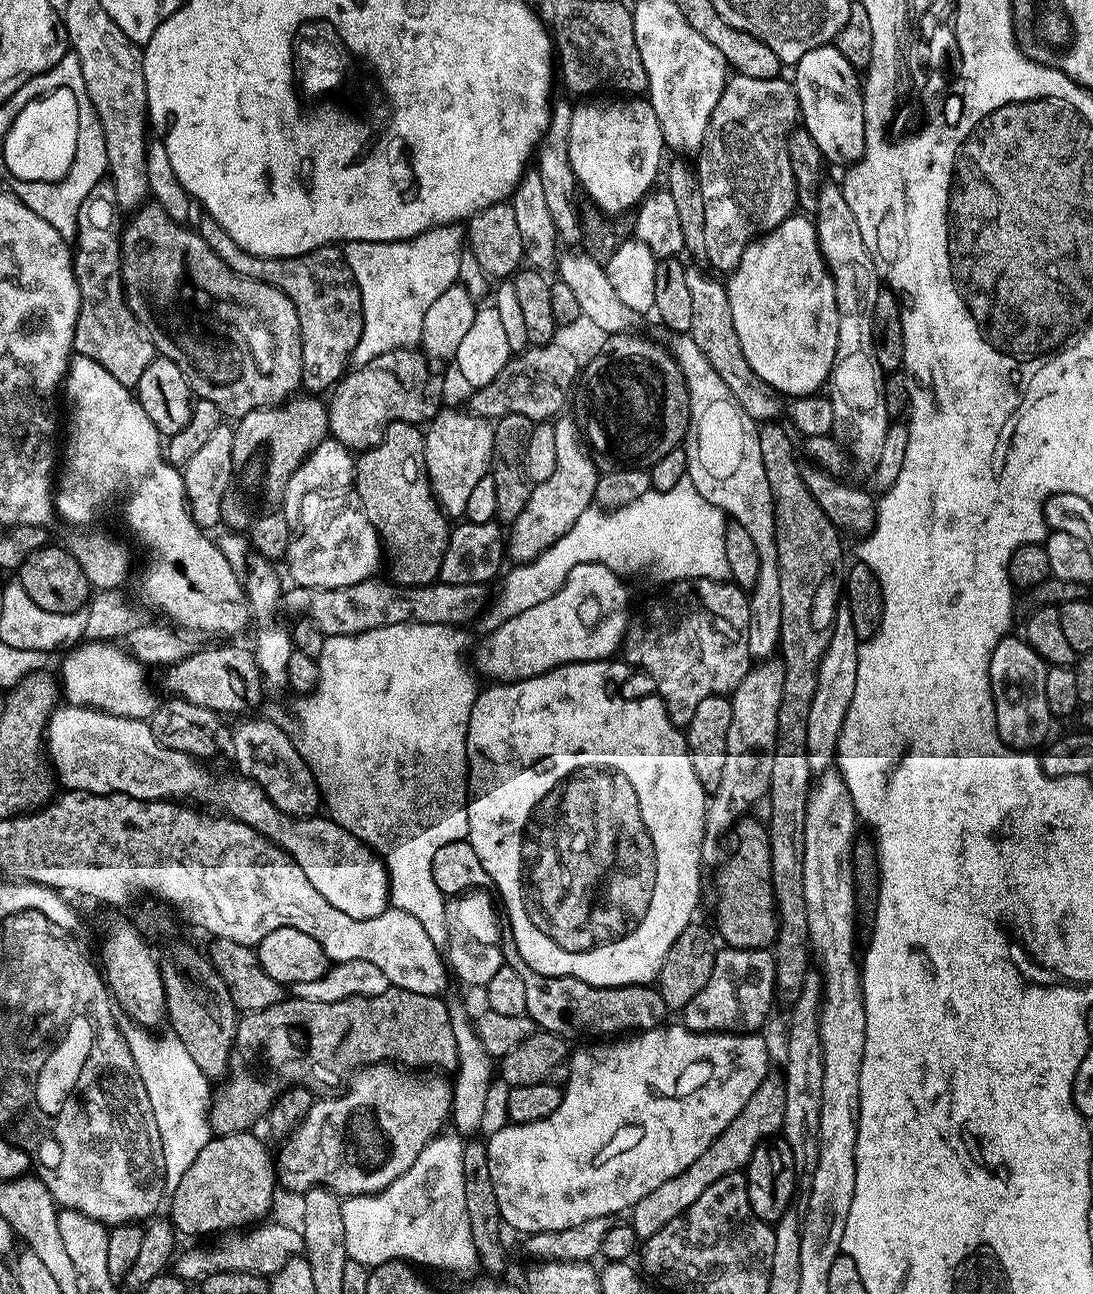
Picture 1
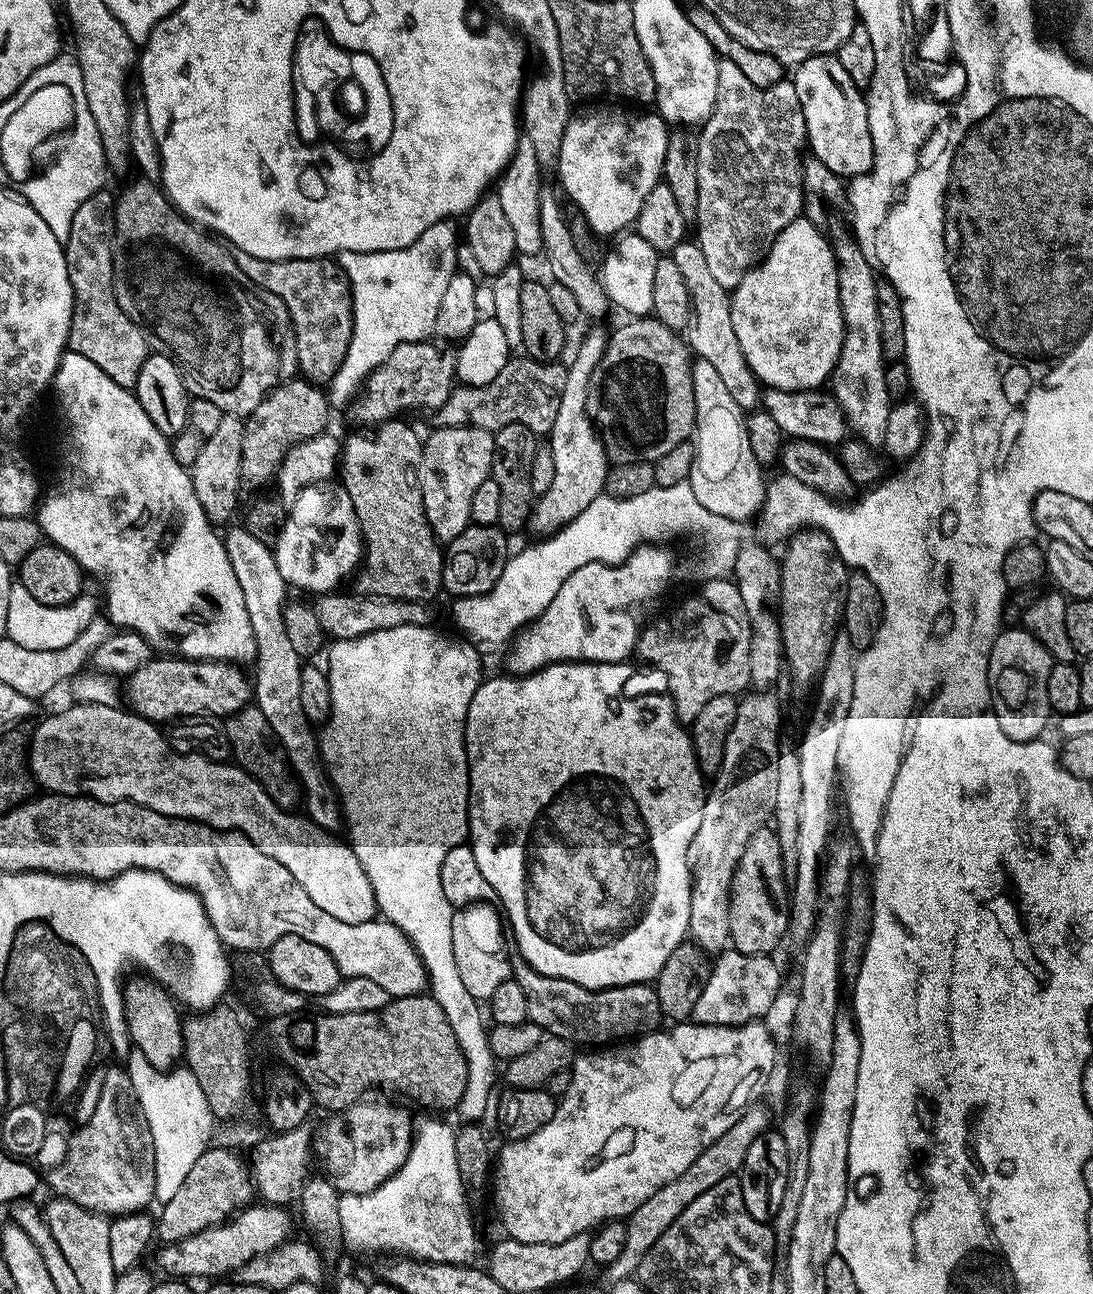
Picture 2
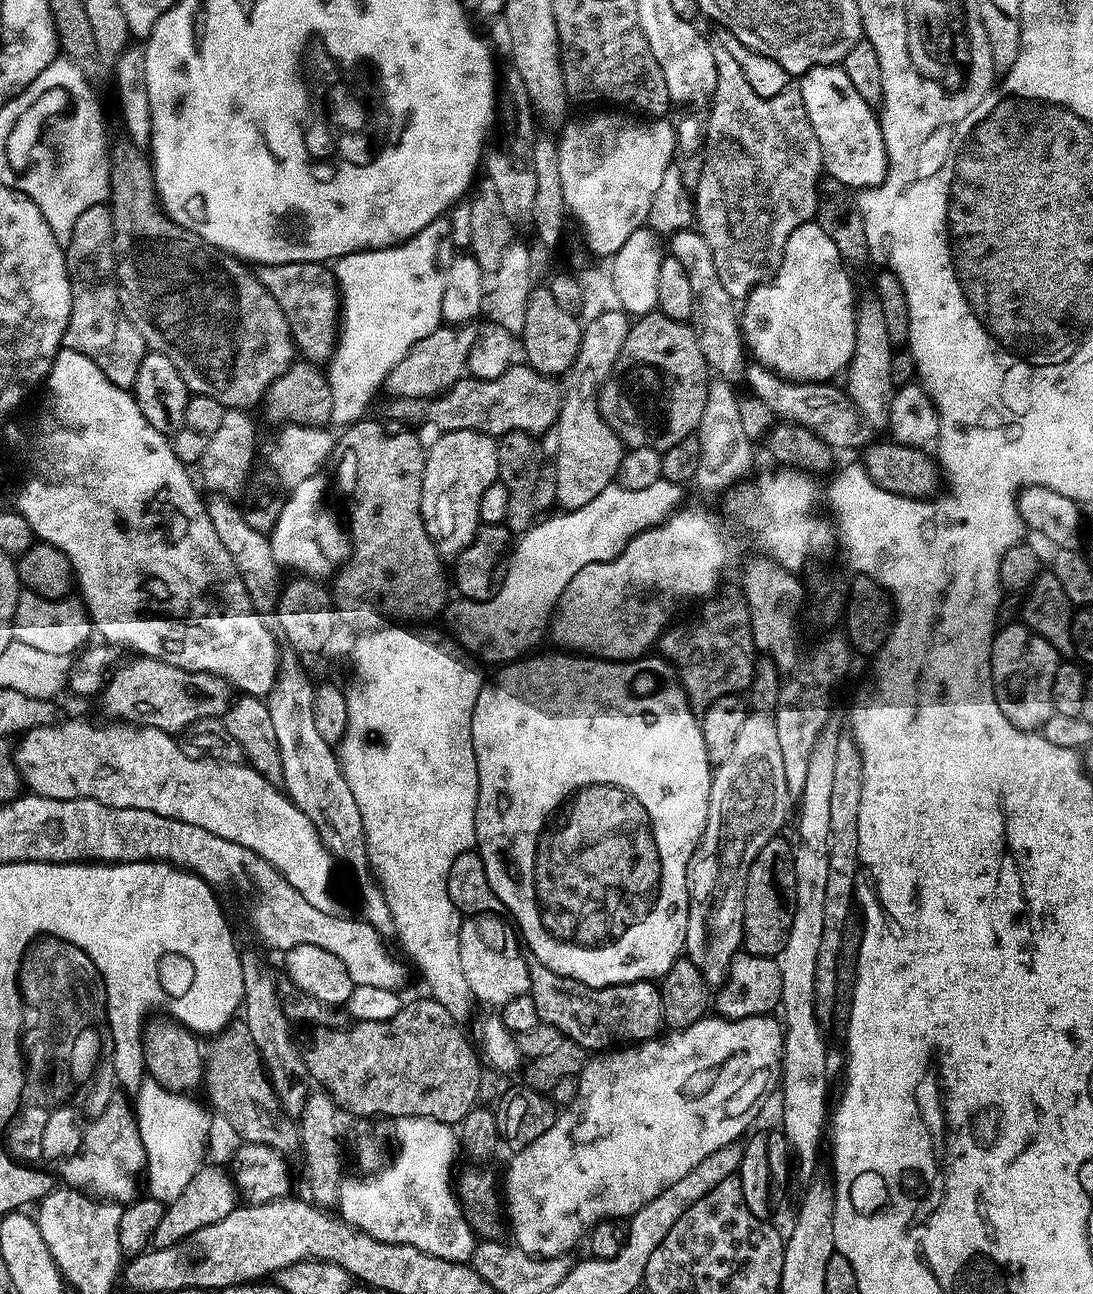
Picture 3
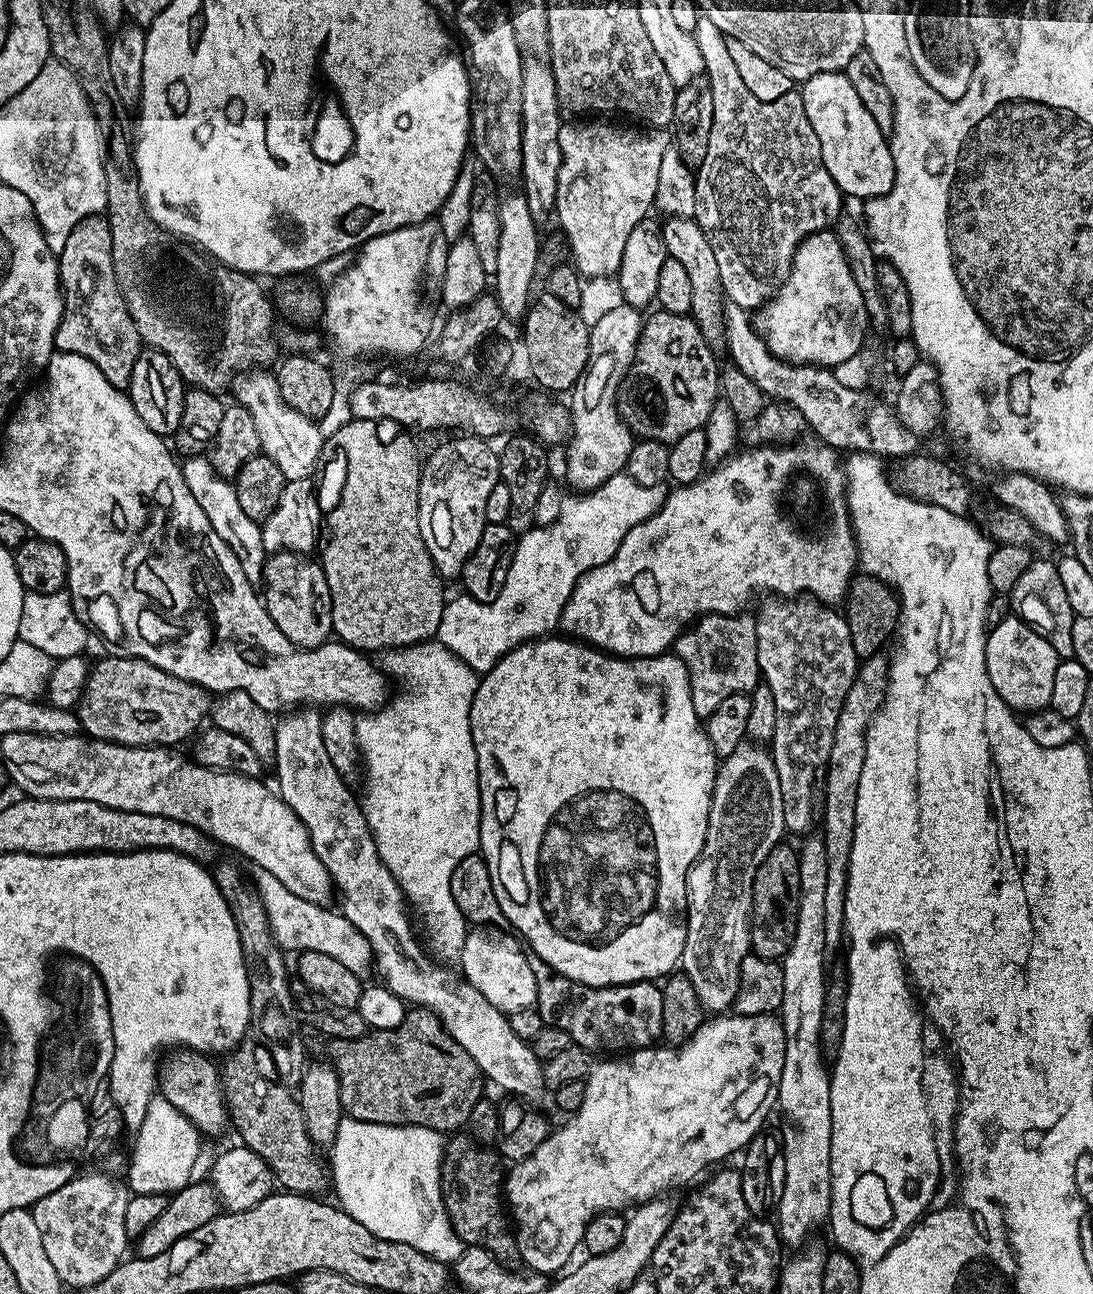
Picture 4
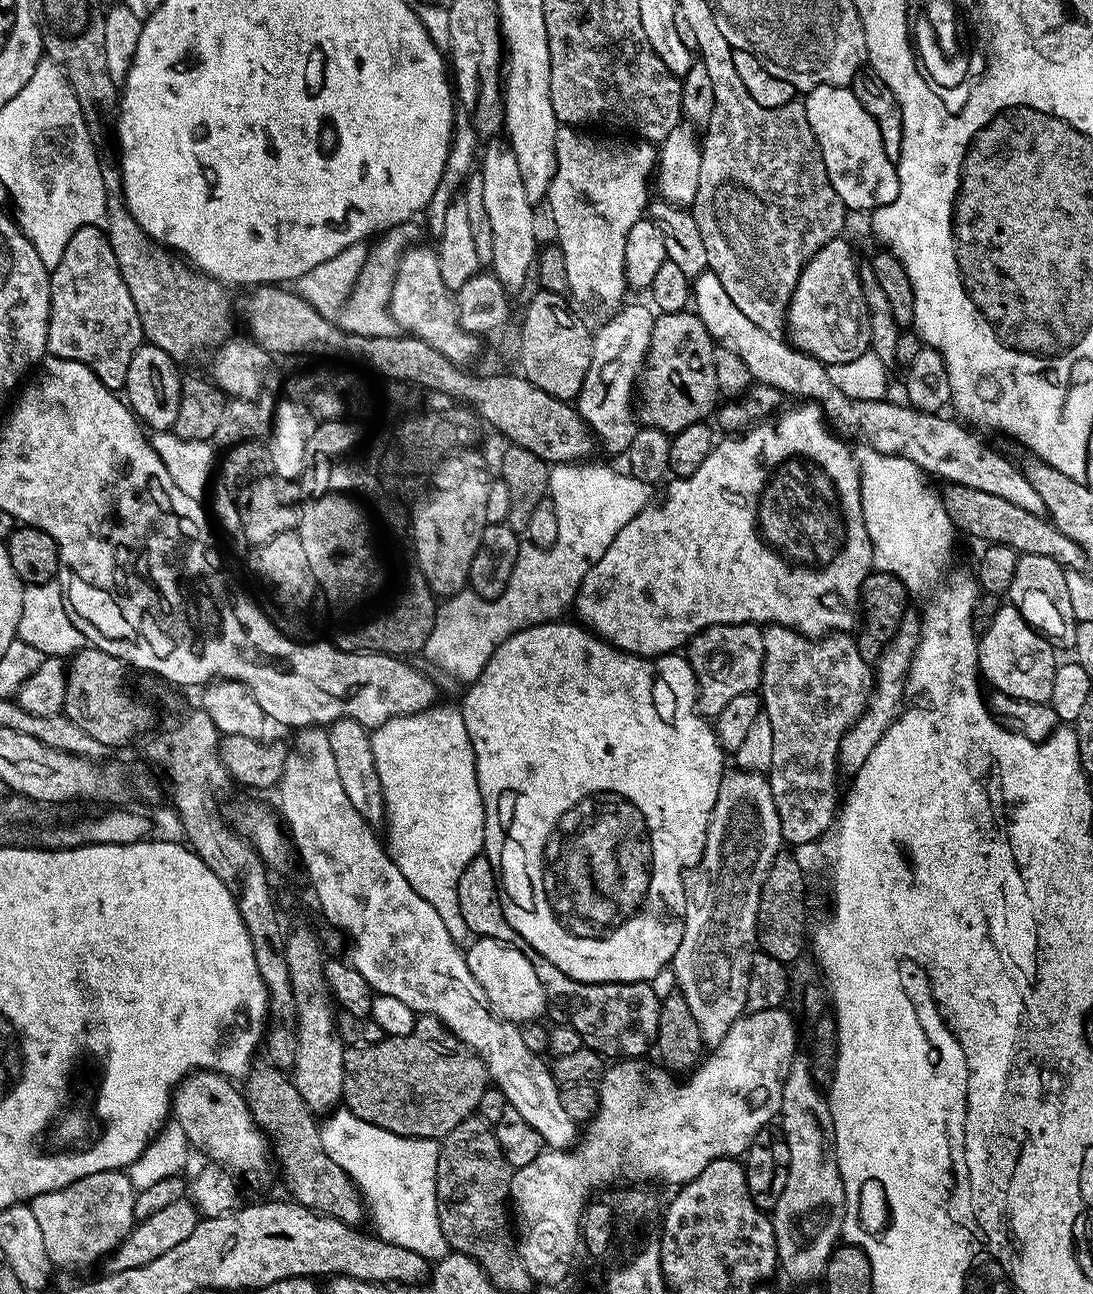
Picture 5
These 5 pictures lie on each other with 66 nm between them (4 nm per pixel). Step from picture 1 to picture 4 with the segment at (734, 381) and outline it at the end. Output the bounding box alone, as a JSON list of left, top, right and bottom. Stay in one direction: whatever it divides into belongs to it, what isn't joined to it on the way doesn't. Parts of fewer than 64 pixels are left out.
[662,219,724,350]

